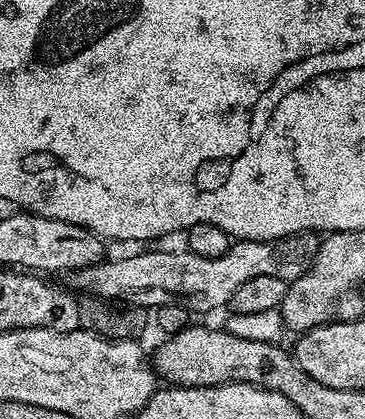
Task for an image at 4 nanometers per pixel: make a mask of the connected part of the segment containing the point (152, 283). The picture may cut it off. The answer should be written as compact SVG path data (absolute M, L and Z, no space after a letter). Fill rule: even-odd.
M314 232L296 233L290 237L280 237L277 241L234 240L224 255L215 259L203 259L203 255L195 255L188 251L168 253L165 249L157 249L154 253L137 253L134 257L121 257L118 261L106 259L98 265L78 269L72 274L74 285L72 288L82 289L80 292L85 295L99 297L110 303L124 303L129 307L156 307L184 303L190 310L198 309L201 313L207 312L208 309L224 310L237 288L247 283L247 279L255 279L255 275L276 275L277 278L288 282L299 279L299 275L307 272L312 265L321 242L322 238Z

